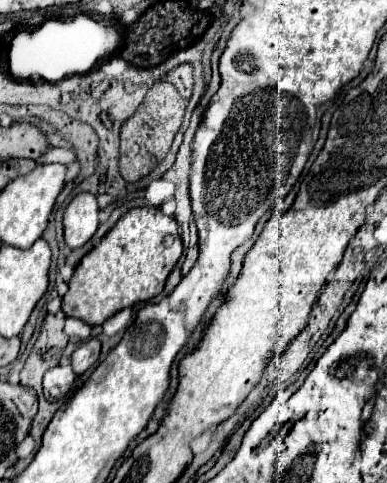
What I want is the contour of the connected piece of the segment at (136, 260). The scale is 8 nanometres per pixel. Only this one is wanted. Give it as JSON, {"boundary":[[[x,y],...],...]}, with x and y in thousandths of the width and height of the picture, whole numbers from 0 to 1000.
{"boundary":[[[349,429],[209,536],[178,582],[178,602],[163,615],[163,644],[173,656],[261,673],[302,644],[411,611],[468,524],[473,507],[452,449],[426,445],[411,429]]]}

